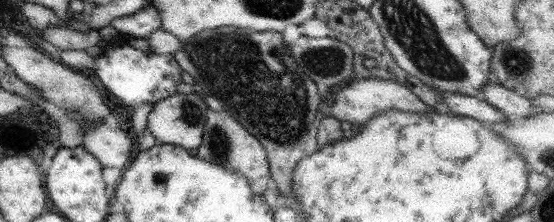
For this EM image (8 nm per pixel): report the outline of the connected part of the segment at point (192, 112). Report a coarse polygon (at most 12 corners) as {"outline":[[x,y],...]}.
{"outline":[[195,94],[152,103],[154,139],[191,150],[202,144],[205,104]]}

